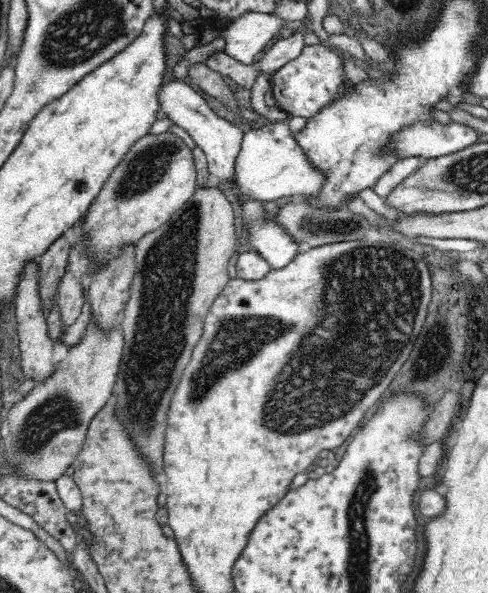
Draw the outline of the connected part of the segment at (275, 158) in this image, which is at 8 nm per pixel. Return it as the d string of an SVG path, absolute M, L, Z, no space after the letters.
M287 121L274 122L272 125L248 131L243 135L241 149L234 163L234 177L219 181L210 175L209 182L230 200L234 213L236 247L228 261L229 278L237 277L235 266L238 248L241 245L240 240L246 225L243 213L244 203L248 200L274 201L274 199L288 197L288 195L319 196L326 178L325 171L312 164L312 160L308 159L308 154L300 148Z

